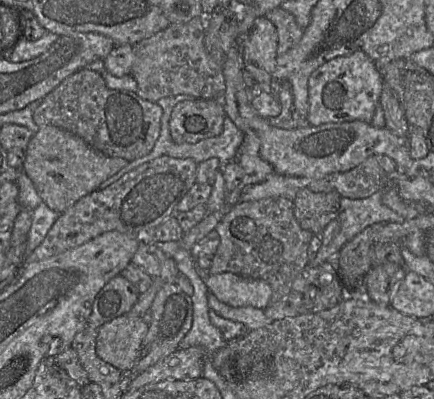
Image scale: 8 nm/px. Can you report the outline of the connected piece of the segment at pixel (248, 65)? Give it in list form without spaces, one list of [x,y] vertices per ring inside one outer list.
[[[266,17],[256,18],[243,40],[245,70],[254,78],[260,89],[267,90],[276,66],[278,36],[274,24]]]

